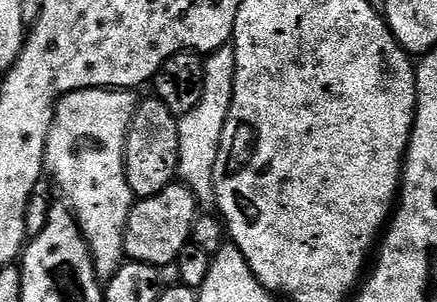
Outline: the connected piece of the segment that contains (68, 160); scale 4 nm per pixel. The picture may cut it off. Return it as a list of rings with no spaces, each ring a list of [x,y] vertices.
[[[90,87],[80,91],[71,91],[63,96],[55,105],[55,116],[47,138],[47,154],[45,156],[45,171],[55,178],[62,198],[79,222],[83,240],[93,261],[93,269],[97,273],[100,284],[105,285],[123,267],[127,254],[125,253],[125,225],[129,221],[129,213],[137,200],[129,189],[127,166],[123,164],[123,150],[127,144],[127,131],[135,116],[137,106],[136,92],[131,89],[108,89],[105,87]]]

